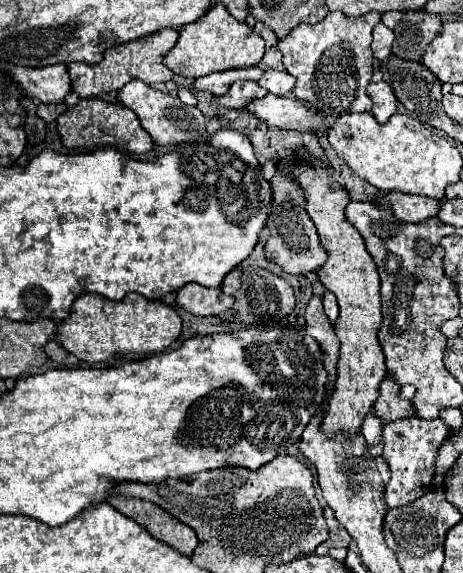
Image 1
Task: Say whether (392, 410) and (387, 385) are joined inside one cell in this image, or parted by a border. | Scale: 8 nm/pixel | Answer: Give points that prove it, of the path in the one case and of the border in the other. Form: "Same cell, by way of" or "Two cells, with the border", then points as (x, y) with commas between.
Same cell, by way of (393, 409)

